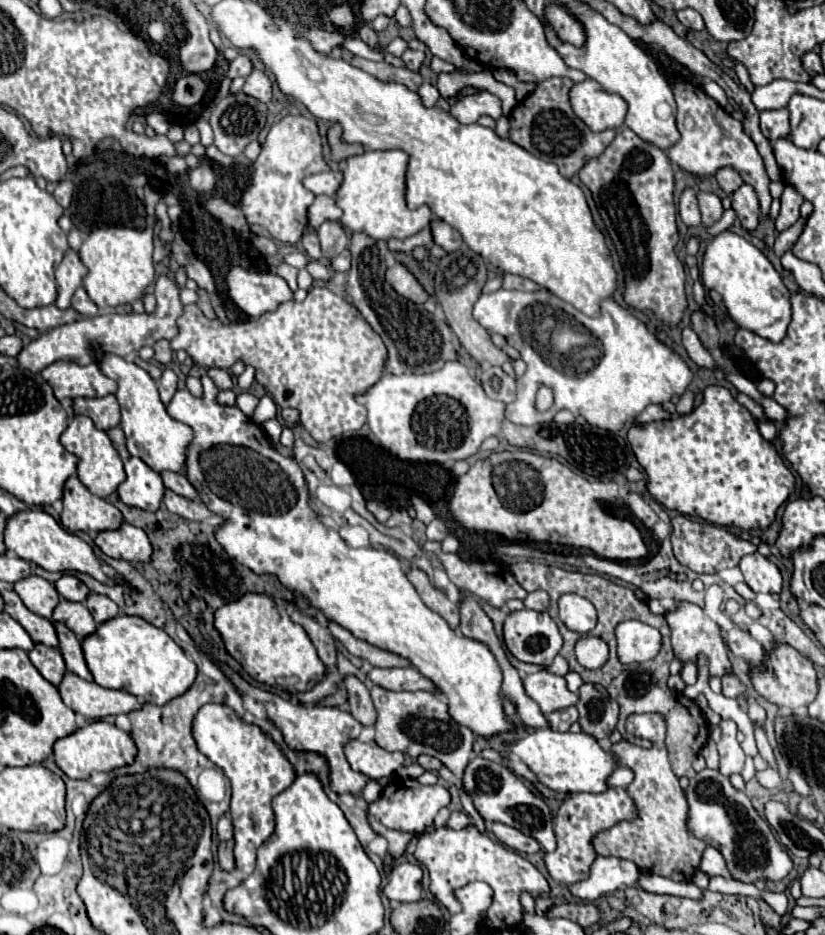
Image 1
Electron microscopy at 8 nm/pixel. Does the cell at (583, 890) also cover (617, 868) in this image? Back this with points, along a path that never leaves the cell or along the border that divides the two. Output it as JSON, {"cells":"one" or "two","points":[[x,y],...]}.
{"cells":"one","points":[[600,881]]}

